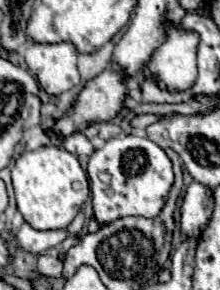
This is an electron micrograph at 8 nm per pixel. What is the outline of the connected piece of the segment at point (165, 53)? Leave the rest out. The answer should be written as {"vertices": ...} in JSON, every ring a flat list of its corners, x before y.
{"vertices":[[167,21,165,23,165,41,153,51,151,59,145,63,141,81,155,79,155,83,159,83,159,87,163,87,165,91,191,89,197,79,197,45,199,45,199,35,195,35,195,31,185,31,179,25]]}

